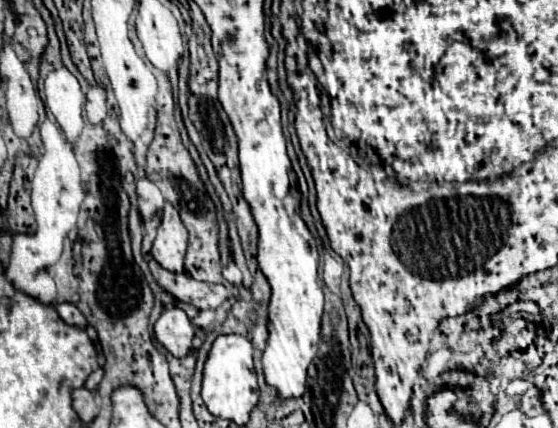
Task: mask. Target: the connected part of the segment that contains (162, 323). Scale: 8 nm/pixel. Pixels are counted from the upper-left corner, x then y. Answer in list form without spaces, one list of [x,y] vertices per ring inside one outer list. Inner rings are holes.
[[[171,307],[161,313],[155,327],[155,339],[173,355],[173,357],[185,357],[191,351],[193,341],[193,323],[185,315],[183,309]]]

